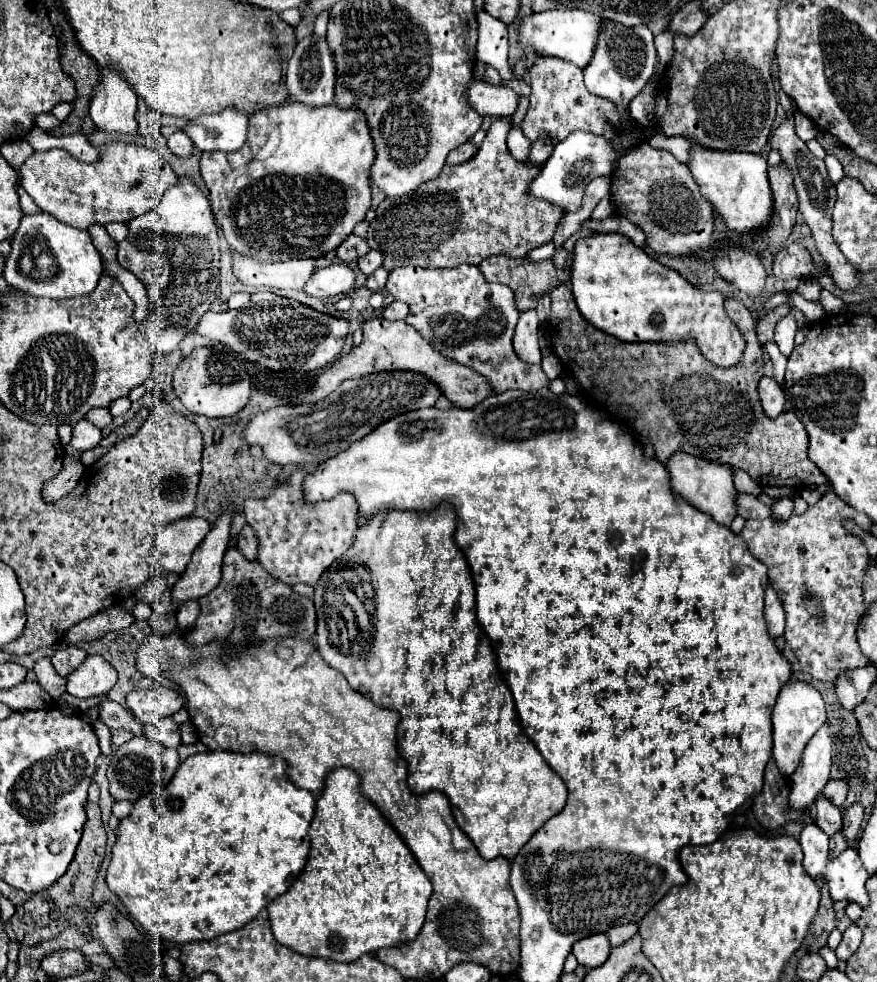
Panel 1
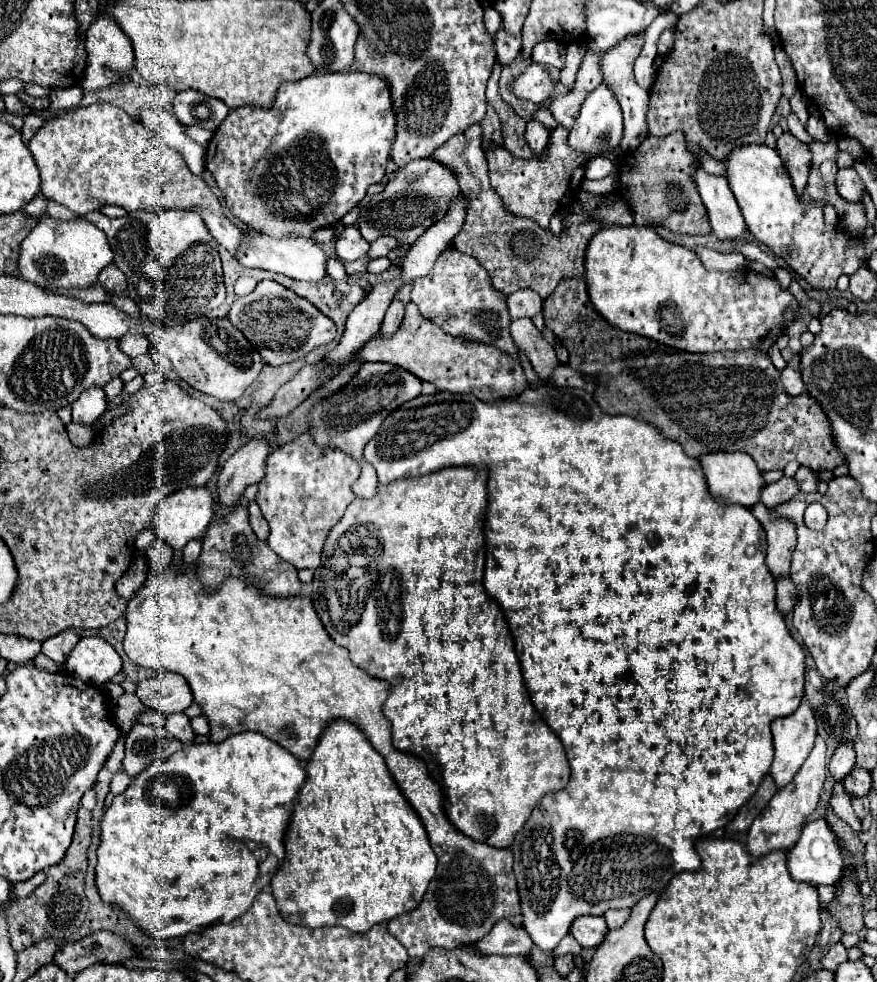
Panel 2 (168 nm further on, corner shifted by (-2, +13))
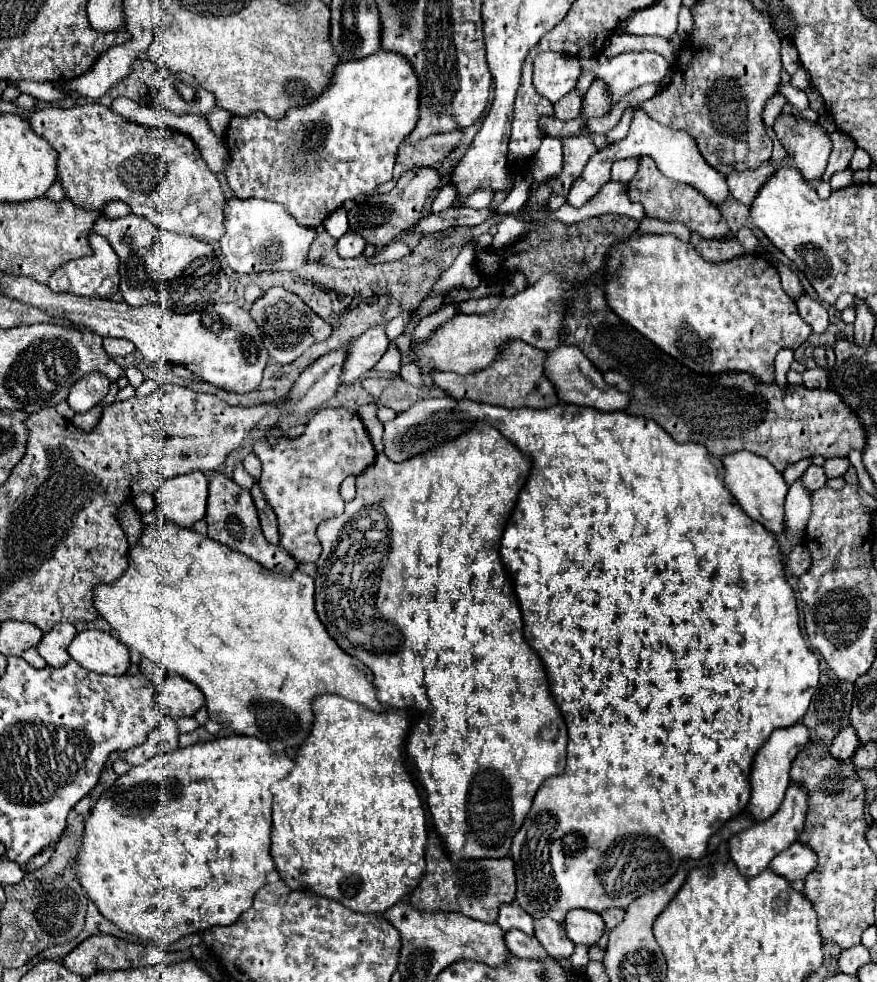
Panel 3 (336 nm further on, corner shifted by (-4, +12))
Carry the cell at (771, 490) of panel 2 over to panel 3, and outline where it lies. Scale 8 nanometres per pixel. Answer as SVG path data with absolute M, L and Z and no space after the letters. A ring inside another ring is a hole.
M809 466L809 468L805 470L805 474L801 476L801 480L799 480L799 482L803 484L803 488L805 488L805 490L815 492L815 490L819 490L819 488L823 488L823 486L825 486L827 478L825 478L825 472L823 472L823 468L821 468L821 466Z

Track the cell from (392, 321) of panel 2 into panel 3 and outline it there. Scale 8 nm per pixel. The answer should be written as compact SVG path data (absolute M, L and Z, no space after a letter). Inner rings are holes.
M375 324L361 334L357 342L353 342L353 350L349 350L349 362L345 362L345 384L355 382L359 376L369 372L387 348L389 338L385 334L385 324Z

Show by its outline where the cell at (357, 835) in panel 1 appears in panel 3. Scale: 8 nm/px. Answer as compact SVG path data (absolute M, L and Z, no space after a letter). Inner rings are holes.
M321 696L313 702L315 706L315 722L311 728L309 738L305 744L299 748L299 754L295 758L295 768L293 772L281 780L279 784L273 786L273 844L271 844L271 856L275 858L275 868L279 876L293 888L301 890L305 886L309 892L315 892L319 896L327 896L329 900L341 902L345 908L353 912L363 912L363 914L383 914L397 902L401 902L407 894L411 894L419 882L425 876L425 844L427 844L427 820L425 820L425 806L417 794L417 788L413 786L405 764L401 756L401 744L405 742L405 734L409 730L409 714L401 710L387 710L383 714L375 714L367 710L365 706L351 702L351 700L341 700L339 696Z

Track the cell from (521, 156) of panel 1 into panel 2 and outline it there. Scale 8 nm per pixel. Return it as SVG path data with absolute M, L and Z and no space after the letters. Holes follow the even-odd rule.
M529 121L527 123L527 131L525 131L525 141L527 145L539 155L543 151L543 147L547 145L549 139L549 131L539 123L539 121Z

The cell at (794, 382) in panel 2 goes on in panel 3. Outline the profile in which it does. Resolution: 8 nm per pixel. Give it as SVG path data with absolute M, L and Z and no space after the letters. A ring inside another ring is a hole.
M813 368L813 370L805 370L803 374L803 386L807 388L827 388L829 382L827 382L827 372L823 368Z

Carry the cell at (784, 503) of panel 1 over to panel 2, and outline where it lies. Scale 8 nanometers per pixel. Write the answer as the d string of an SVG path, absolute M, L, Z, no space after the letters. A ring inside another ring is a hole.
M803 465L799 471L797 471L797 481L799 481L799 487L801 491L815 491L817 489L817 483L819 483L819 473L817 471L811 471L807 469L807 465Z

